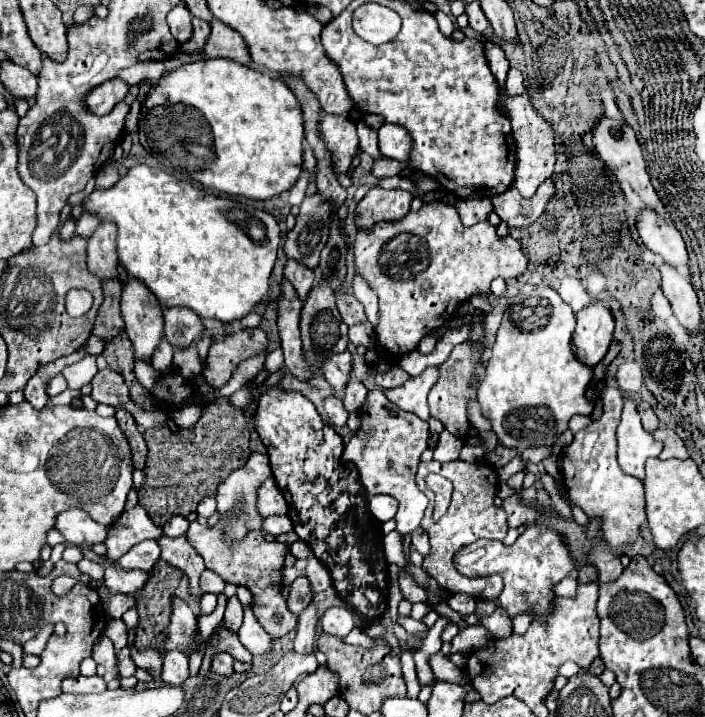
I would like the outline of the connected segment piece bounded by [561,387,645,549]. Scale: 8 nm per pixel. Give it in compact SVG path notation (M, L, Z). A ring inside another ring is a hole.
M605 387L601 393L601 399L603 399L601 419L593 421L581 433L575 433L573 443L565 449L561 457L561 459L567 459L573 469L571 477L567 477L565 473L563 485L567 487L565 493L569 495L573 505L581 507L589 519L601 519L601 529L599 529L601 537L613 549L621 549L623 545L631 543L633 537L639 537L639 529L645 523L643 483L639 479L625 475L617 461L615 431L621 417L621 409L623 409L623 395L615 387Z

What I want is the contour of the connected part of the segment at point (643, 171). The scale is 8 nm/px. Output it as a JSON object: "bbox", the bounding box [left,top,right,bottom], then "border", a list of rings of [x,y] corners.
{"bbox":[593,117,661,207],"border":[[[603,117],[601,123],[593,129],[593,145],[601,157],[601,161],[611,169],[611,173],[615,175],[617,181],[627,181],[631,185],[631,189],[641,197],[645,207],[657,207],[661,203],[661,199],[657,197],[649,175],[647,175],[647,167],[645,167],[645,159],[641,153],[641,147],[637,143],[637,137],[633,133],[633,129],[621,121],[615,119],[607,119]]]}

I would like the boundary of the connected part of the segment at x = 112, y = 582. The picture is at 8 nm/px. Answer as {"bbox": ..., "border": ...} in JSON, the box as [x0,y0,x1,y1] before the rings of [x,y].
{"bbox":[99,557,149,593],"border":[[[101,557],[99,565],[105,571],[105,585],[115,593],[135,593],[145,587],[145,579],[149,579],[147,571],[127,571],[109,557]]]}

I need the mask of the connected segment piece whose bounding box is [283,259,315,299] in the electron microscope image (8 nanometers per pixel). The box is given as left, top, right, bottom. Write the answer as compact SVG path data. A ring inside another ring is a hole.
M287 259L283 273L285 273L285 279L291 281L291 285L297 289L301 299L305 299L309 289L315 285L315 273L303 263L297 263L295 259Z

